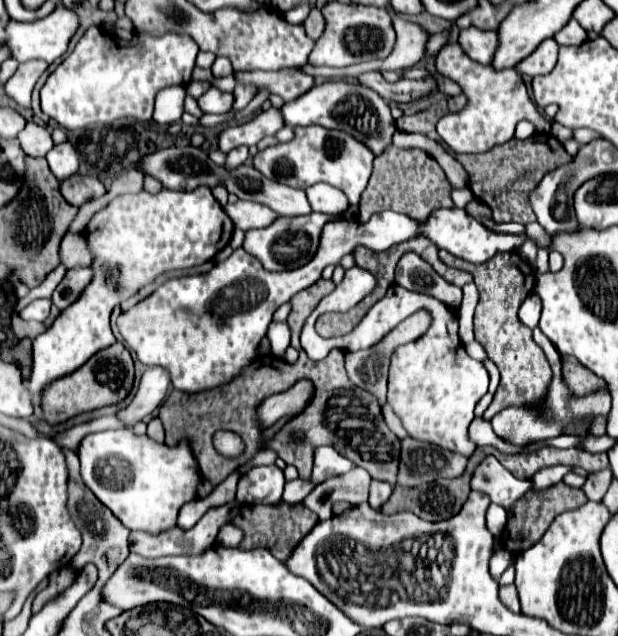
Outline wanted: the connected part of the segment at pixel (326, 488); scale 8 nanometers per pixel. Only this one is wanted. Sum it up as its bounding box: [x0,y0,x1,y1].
[303,466,371,518]

